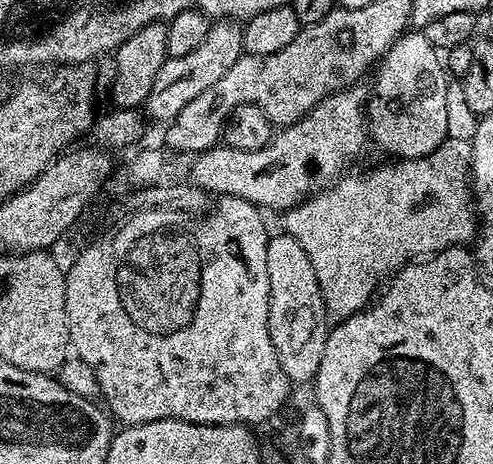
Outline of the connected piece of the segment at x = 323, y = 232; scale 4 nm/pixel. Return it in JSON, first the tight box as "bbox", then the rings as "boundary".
{"bbox":[282,136,477,318],"boundary":[[[448,136],[432,154],[423,158],[396,160],[393,164],[383,165],[364,177],[344,176],[334,185],[311,194],[282,214],[282,232],[305,247],[305,255],[309,255],[309,263],[313,263],[313,271],[317,271],[323,302],[332,318],[352,317],[354,313],[366,309],[381,282],[416,256],[415,229],[427,229],[428,235],[435,237],[439,249],[462,246],[476,236],[477,214],[469,184],[471,143],[466,136]]]}

